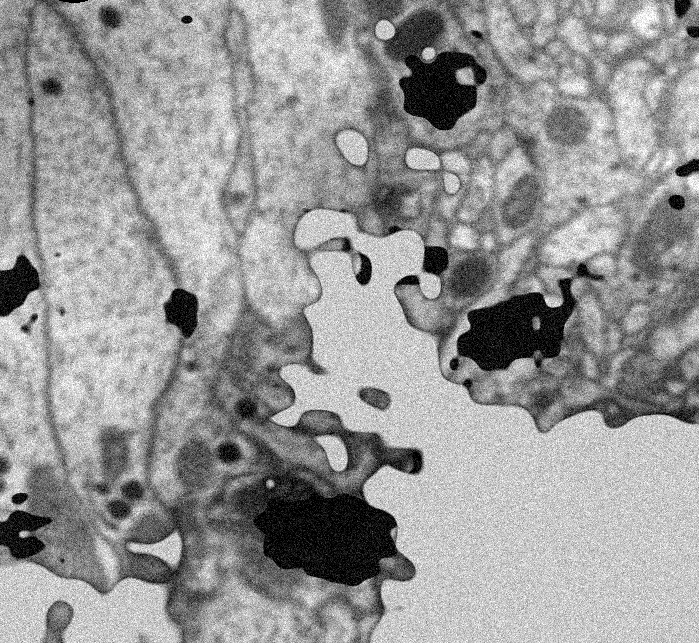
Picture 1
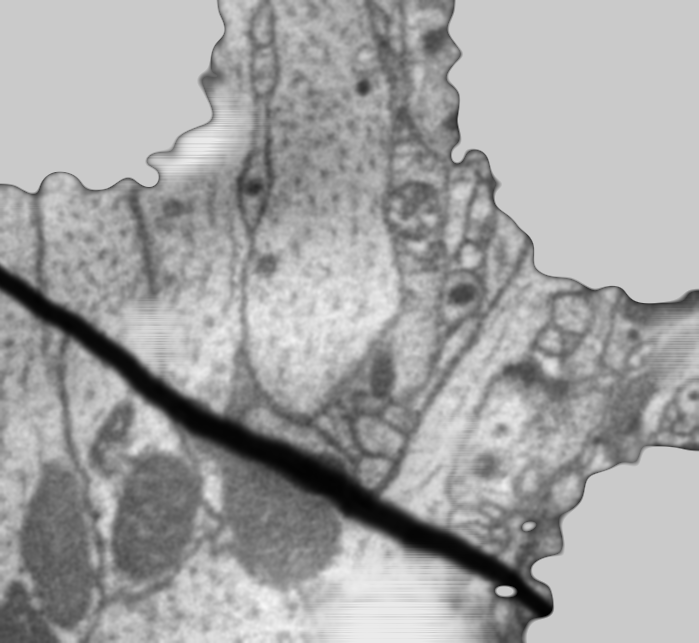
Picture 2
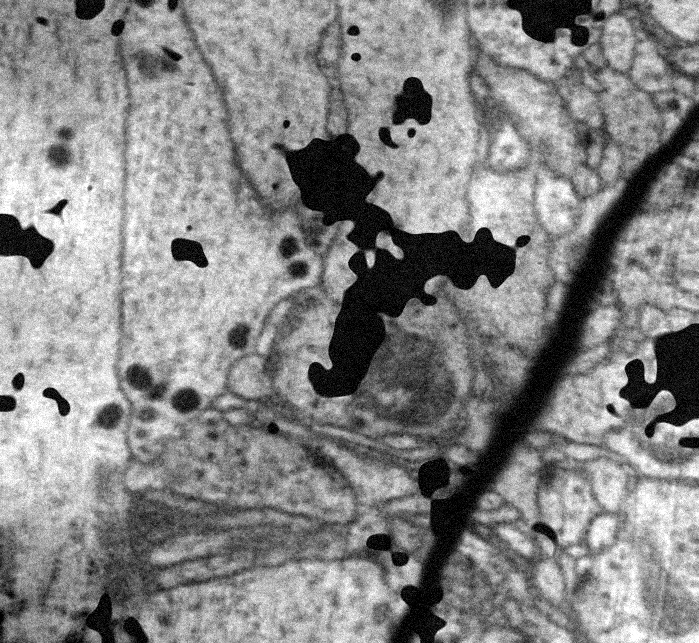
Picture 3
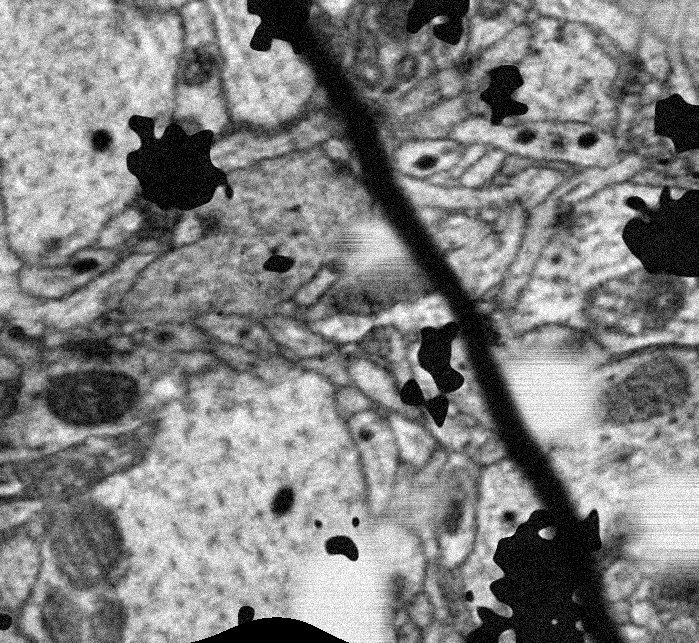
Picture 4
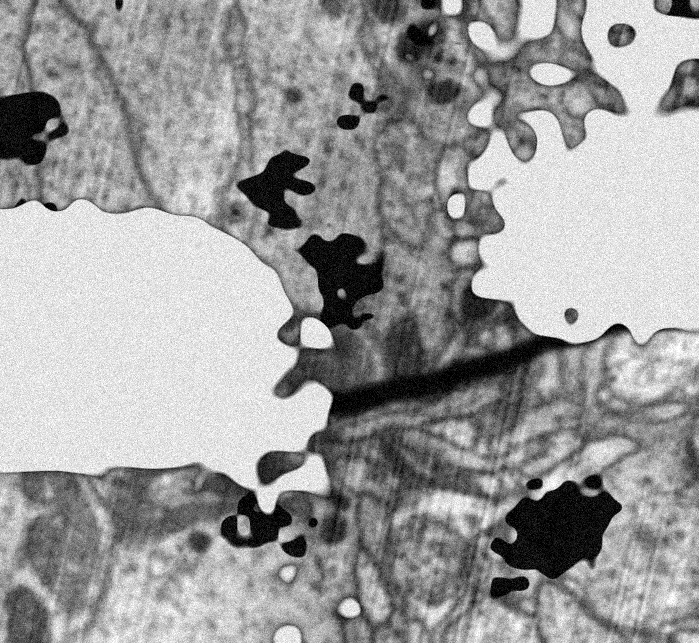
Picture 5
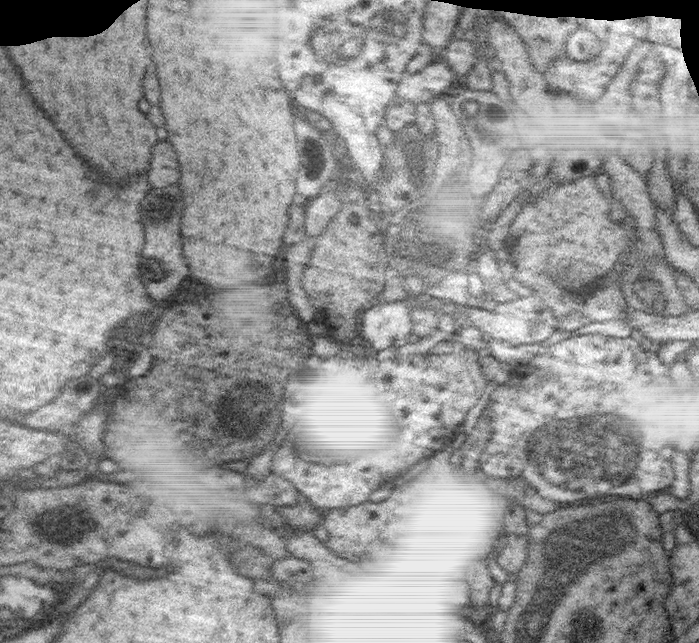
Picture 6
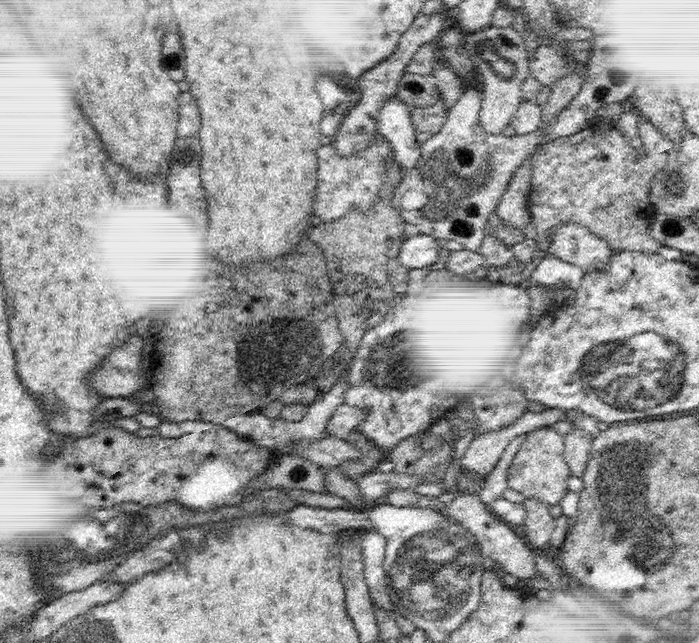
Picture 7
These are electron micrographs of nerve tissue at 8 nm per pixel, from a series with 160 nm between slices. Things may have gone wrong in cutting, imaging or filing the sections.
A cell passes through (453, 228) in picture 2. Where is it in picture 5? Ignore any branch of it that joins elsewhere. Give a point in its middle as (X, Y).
(457, 167)

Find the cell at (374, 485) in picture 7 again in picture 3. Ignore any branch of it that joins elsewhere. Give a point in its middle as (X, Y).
(513, 473)

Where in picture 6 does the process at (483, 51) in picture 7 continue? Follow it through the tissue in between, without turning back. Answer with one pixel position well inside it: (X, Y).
(488, 123)

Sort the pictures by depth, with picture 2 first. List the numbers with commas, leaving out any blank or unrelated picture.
2, 1, 5, 3, 7, 6, 4

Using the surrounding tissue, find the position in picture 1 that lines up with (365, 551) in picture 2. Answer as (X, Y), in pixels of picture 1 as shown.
(361, 594)

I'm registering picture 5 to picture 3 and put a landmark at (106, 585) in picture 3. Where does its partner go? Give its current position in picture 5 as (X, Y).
(49, 542)

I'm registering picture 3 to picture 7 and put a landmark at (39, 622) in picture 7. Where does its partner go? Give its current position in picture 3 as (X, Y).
(87, 600)

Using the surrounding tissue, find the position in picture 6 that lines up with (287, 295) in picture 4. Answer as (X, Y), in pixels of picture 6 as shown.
(237, 437)

